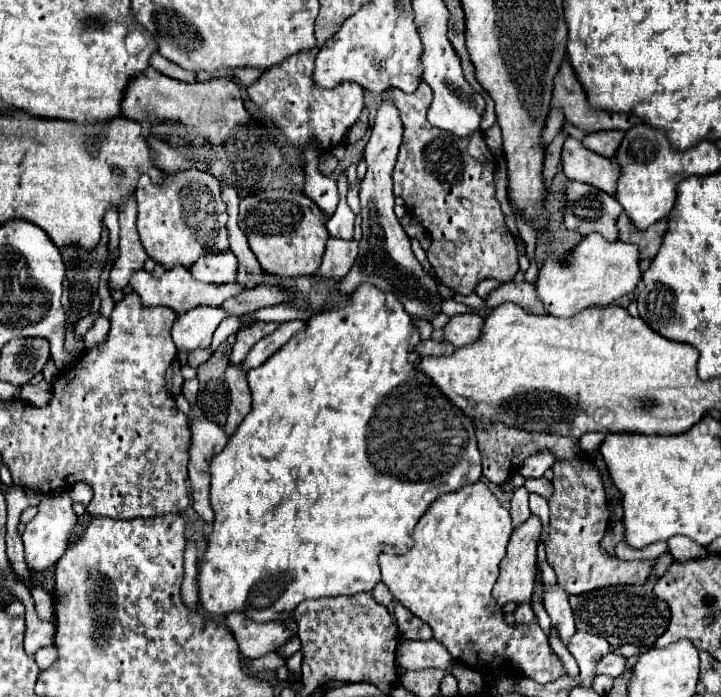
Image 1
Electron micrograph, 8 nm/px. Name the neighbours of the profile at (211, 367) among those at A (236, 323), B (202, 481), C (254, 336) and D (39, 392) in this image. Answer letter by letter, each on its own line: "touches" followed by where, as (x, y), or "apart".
A: touches (223, 341)
B: touches (212, 421)
C: touches (231, 351)
D: apart

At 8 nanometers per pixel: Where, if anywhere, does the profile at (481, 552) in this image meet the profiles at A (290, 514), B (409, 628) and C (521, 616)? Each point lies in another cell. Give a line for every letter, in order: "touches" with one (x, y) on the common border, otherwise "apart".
A: touches (415, 525)
B: touches (416, 616)
C: touches (525, 623)

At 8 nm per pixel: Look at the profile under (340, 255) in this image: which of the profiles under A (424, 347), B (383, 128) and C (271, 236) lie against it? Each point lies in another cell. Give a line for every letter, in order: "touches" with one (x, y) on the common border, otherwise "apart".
A: apart
B: touches (355, 260)
C: touches (322, 256)

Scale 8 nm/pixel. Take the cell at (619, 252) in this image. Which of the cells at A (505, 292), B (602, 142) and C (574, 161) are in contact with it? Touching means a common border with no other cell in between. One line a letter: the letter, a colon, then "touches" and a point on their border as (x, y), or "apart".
A: touches (535, 296)
B: apart
C: apart

